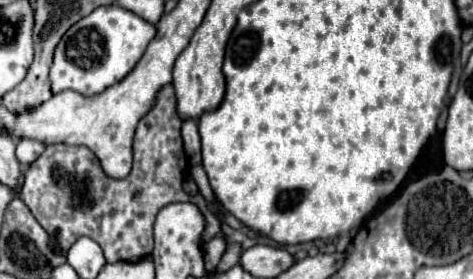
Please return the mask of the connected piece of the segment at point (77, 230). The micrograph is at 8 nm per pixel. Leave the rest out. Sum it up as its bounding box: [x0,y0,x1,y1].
[21,84,221,262]

